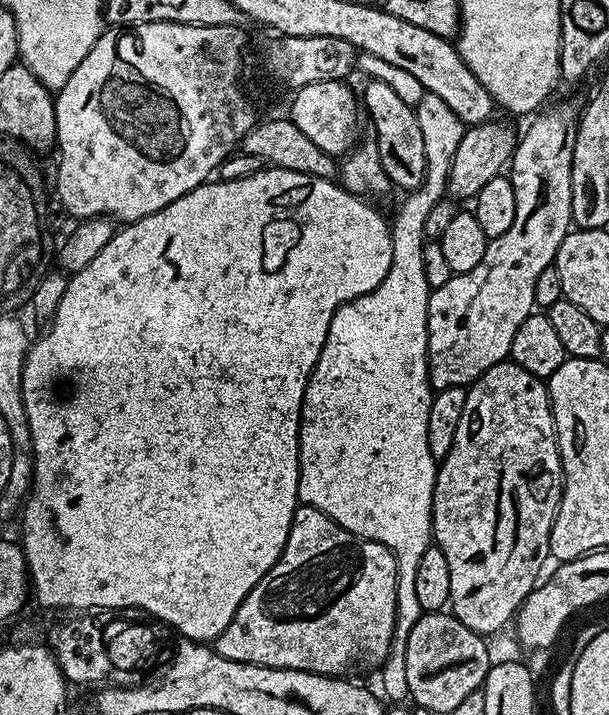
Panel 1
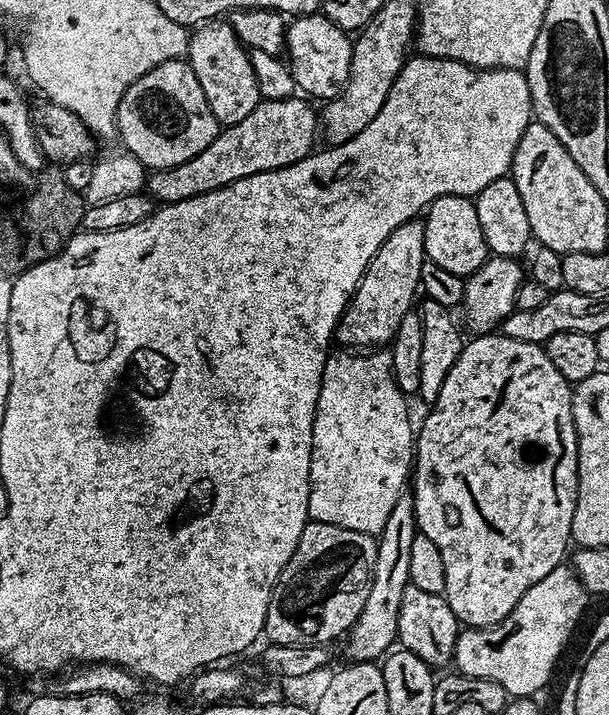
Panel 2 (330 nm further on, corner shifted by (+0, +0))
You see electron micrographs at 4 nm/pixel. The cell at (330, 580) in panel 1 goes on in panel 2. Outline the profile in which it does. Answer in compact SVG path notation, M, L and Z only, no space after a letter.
M317 520L305 524L302 538L298 538L298 546L294 550L290 562L286 562L282 574L272 587L263 635L269 636L267 639L274 644L331 645L332 640L338 639L340 635L341 639L362 614L362 610L370 598L377 543L377 537L366 532L350 530Z

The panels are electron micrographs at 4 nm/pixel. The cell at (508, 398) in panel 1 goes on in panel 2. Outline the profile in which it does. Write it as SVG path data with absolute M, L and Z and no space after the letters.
M480 334L475 338L469 339L465 343L462 354L458 358L458 362L454 362L454 370L450 370L450 374L446 374L446 382L442 382L442 390L438 394L438 398L430 406L428 417L424 420L424 425L419 425L418 431L414 436L414 484L416 480L416 489L414 495L416 498L416 527L419 535L430 538L430 542L434 542L434 546L438 546L438 550L442 554L442 563L446 566L446 586L443 590L443 597L448 601L450 610L454 610L457 620L461 625L469 628L492 628L498 622L502 622L510 614L510 610L514 610L514 606L518 606L518 598L522 598L522 594L526 594L526 590L530 590L530 586L534 586L534 582L542 582L542 578L546 578L546 574L550 574L550 570L554 570L559 564L565 563L566 556L564 551L567 550L568 544L572 540L572 523L574 522L574 506L576 505L576 487L580 479L578 478L578 450L576 449L576 427L574 426L574 414L572 413L572 390L573 385L568 383L566 378L562 378L562 374L558 374L554 362L550 362L550 358L544 352L543 347L539 344L531 344L530 342L518 342L518 338L510 338L503 334Z

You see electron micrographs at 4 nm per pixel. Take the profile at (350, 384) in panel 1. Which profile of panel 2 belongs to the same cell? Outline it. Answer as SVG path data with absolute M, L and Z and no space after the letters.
M340 350L337 354L329 355L324 373L322 374L322 386L318 394L318 406L314 414L314 430L312 431L312 465L310 466L310 487L308 490L308 514L312 520L326 522L334 526L342 526L350 530L358 530L369 534L378 534L386 526L390 518L390 510L394 510L394 502L398 502L400 496L405 495L404 483L409 483L410 473L414 468L414 424L408 417L408 404L406 394L398 386L398 382L392 373L392 353L388 350L364 350L357 354L352 350Z

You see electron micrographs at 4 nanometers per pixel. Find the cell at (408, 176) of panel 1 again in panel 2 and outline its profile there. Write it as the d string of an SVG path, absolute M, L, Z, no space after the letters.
M313 14L295 17L286 28L286 60L296 79L297 89L313 101L327 102L336 99L343 92L346 82L350 78L353 43L353 37L345 29L339 28L329 16Z

